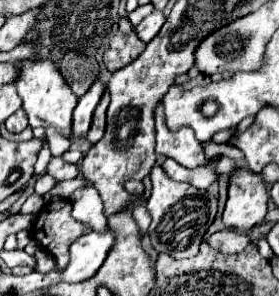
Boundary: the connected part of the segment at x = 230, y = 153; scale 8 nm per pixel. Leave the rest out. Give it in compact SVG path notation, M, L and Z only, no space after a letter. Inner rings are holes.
M210 142L203 147L203 150L205 154L209 157L213 157L215 155L222 155L235 159L237 163L244 163L243 153L238 148L227 144L216 144Z

